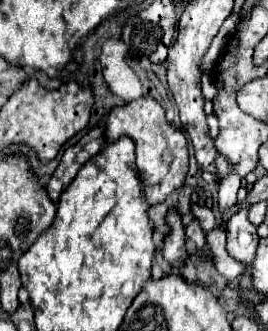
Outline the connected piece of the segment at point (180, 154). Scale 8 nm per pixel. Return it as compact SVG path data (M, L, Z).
M149 96L137 98L135 102L127 102L123 106L115 106L107 118L107 142L115 142L119 136L129 136L135 142L137 168L145 186L145 196L149 204L165 202L175 190L185 184L187 168L189 168L189 152L187 140L181 130L173 128L165 120L163 106Z

